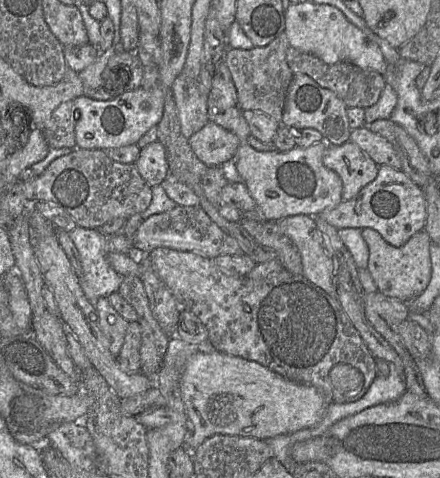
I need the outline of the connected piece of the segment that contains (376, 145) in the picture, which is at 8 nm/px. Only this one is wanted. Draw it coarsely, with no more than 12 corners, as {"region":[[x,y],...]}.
{"region":[[368,126],[351,130],[349,141],[378,165],[401,169],[393,145]]}

